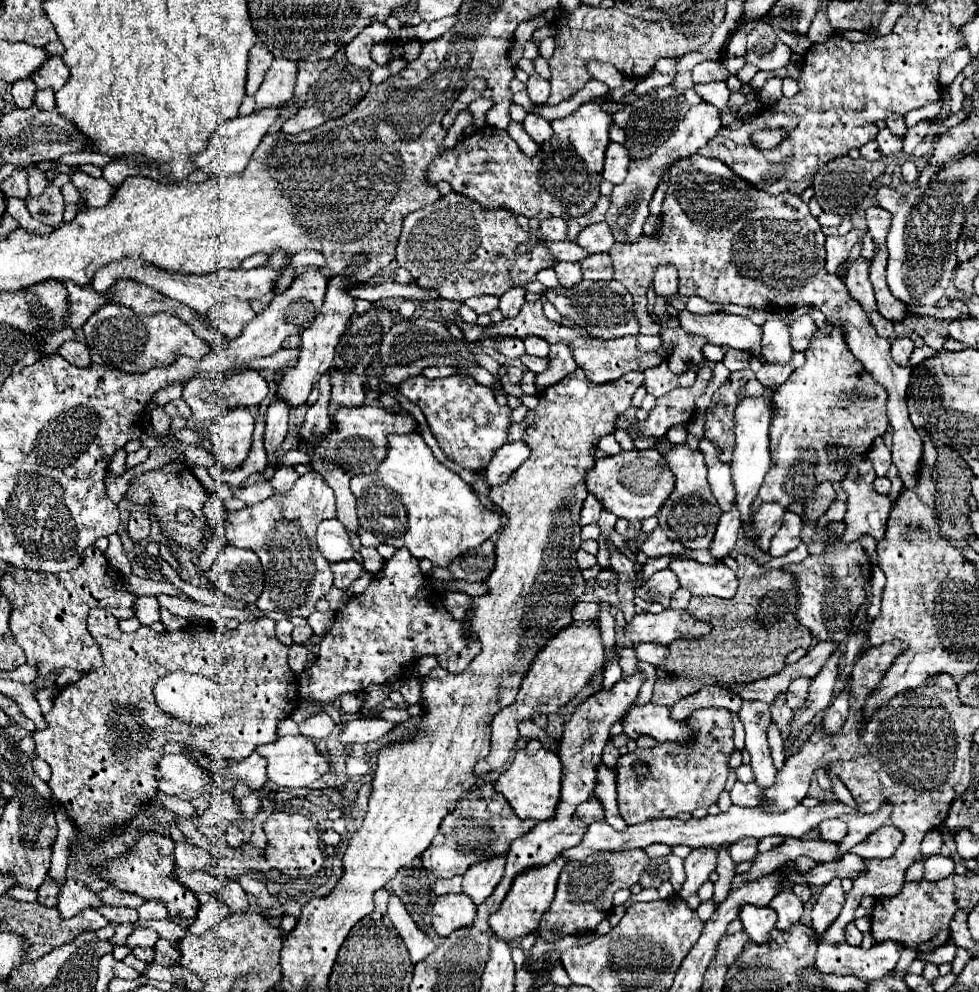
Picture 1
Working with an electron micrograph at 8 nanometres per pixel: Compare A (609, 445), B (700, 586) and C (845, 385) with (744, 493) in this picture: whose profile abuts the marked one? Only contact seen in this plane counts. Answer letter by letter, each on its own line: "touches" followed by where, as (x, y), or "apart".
A: apart
B: apart
C: touches (769, 453)

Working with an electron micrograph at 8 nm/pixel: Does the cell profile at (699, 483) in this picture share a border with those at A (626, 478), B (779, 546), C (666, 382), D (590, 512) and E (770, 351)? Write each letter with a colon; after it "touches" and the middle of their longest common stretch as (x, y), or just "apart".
A: touches (674, 483)
B: apart
C: apart
D: apart
E: apart

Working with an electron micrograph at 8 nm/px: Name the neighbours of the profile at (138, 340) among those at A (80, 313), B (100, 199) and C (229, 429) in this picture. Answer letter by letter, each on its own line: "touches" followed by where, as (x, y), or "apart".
A: touches (93, 312)
B: apart
C: apart

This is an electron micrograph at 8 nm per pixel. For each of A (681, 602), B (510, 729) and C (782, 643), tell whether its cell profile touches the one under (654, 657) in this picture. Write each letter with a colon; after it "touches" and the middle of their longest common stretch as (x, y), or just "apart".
A: apart
B: apart
C: touches (667, 658)

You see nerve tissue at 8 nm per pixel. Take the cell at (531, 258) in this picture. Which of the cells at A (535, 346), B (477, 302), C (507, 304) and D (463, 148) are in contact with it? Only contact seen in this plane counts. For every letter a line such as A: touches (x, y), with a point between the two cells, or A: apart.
A: apart
B: touches (483, 294)
C: touches (510, 288)
D: touches (476, 201)

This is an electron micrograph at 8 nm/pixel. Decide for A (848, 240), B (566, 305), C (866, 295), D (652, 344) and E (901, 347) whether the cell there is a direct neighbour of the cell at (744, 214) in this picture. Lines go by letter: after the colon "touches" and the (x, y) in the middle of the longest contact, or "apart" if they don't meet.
A: touches (825, 259)
B: touches (632, 302)
C: touches (853, 296)
D: touches (647, 334)
E: touches (893, 358)

